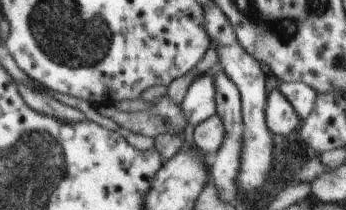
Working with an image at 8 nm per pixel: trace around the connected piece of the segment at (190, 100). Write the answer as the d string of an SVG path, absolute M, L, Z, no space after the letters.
M216 63L197 76L187 88L186 94L180 101L180 108L187 124L196 126L197 123L216 113L214 73L218 69Z

